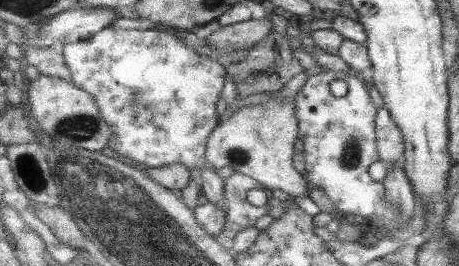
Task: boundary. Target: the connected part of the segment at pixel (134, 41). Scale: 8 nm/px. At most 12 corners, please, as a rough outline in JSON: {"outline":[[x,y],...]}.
{"outline":[[163,28],[67,44],[111,154],[199,168],[227,68]]}

